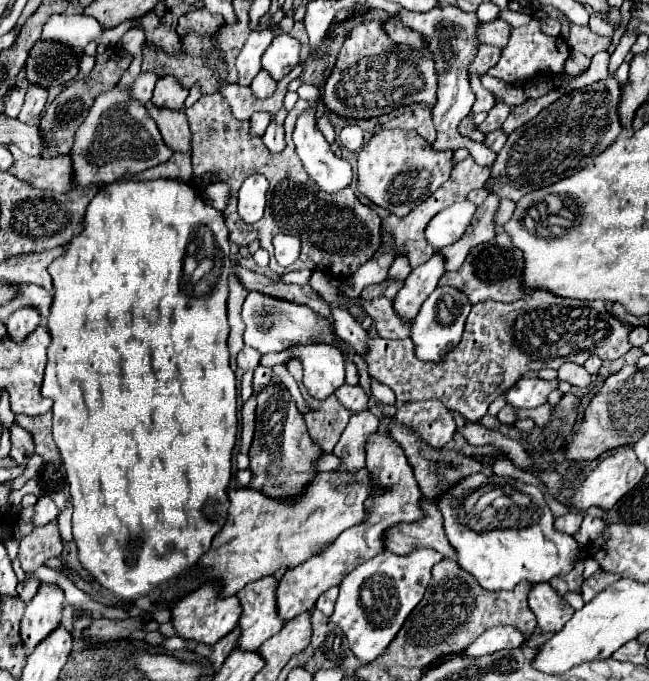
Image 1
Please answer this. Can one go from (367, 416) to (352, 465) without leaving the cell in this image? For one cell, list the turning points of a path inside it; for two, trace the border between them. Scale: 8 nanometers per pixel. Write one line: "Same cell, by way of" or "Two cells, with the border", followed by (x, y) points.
Same cell, by way of (357, 428)

